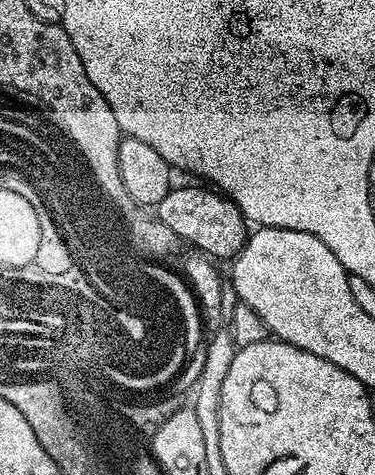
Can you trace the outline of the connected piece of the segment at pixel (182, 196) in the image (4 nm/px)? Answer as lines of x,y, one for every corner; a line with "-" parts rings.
177,184
166,195
166,199
154,206
154,213
162,223
166,223
166,227
170,227
170,231
174,231
177,239
189,241
193,250
207,253
213,259
235,259
250,236
249,222
228,196
215,188
200,185

